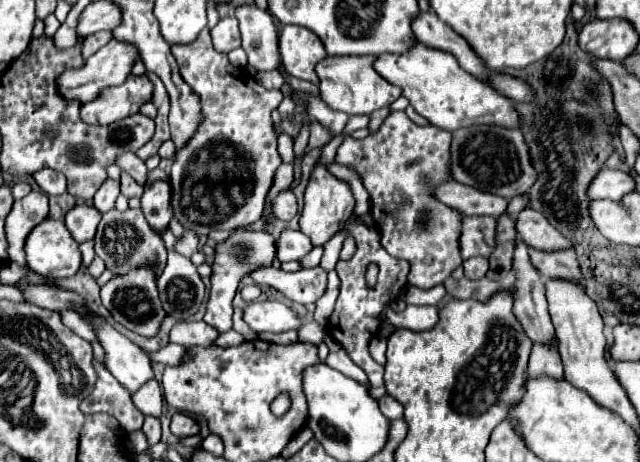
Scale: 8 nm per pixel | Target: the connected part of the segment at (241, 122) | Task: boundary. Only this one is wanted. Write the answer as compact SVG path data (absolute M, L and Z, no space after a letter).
M203 29L199 37L187 45L173 45L171 53L177 59L181 77L187 85L191 85L191 89L195 89L195 93L199 93L205 115L203 127L199 127L199 133L195 133L191 145L187 145L187 149L177 153L173 159L169 183L175 219L197 235L209 235L215 229L225 229L231 233L237 229L247 229L261 219L265 195L271 189L277 167L283 163L277 153L277 137L271 121L271 111L279 107L283 93L261 87L243 67L233 67L225 53L213 49L209 29Z

